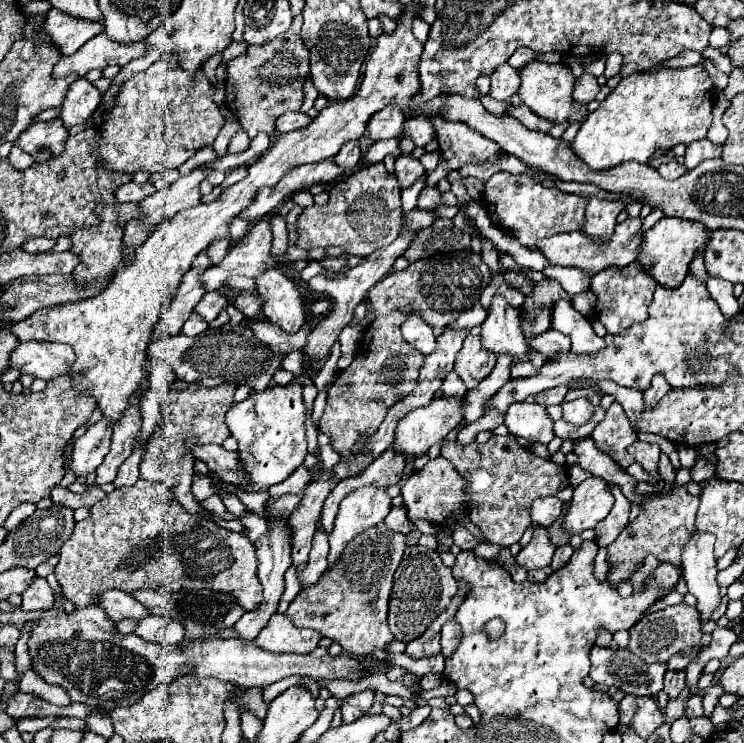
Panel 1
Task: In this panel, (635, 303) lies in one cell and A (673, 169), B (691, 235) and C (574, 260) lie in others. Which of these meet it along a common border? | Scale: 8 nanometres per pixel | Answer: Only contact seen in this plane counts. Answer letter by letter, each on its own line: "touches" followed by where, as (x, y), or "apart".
A: apart
B: touches (648, 272)
C: touches (615, 266)

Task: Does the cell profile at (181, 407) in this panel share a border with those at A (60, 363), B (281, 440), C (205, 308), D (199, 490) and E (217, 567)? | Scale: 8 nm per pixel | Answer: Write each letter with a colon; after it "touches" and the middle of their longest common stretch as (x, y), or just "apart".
A: apart
B: touches (225, 421)
C: apart
D: touches (191, 487)
E: touches (175, 496)

